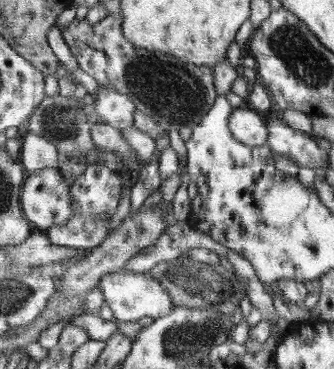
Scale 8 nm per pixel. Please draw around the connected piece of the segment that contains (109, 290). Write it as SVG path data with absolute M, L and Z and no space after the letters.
M119 270L102 276L98 284L104 296L104 303L112 309L114 317L120 322L138 321L144 317L157 320L169 316L175 310L174 297L150 273L133 273Z

